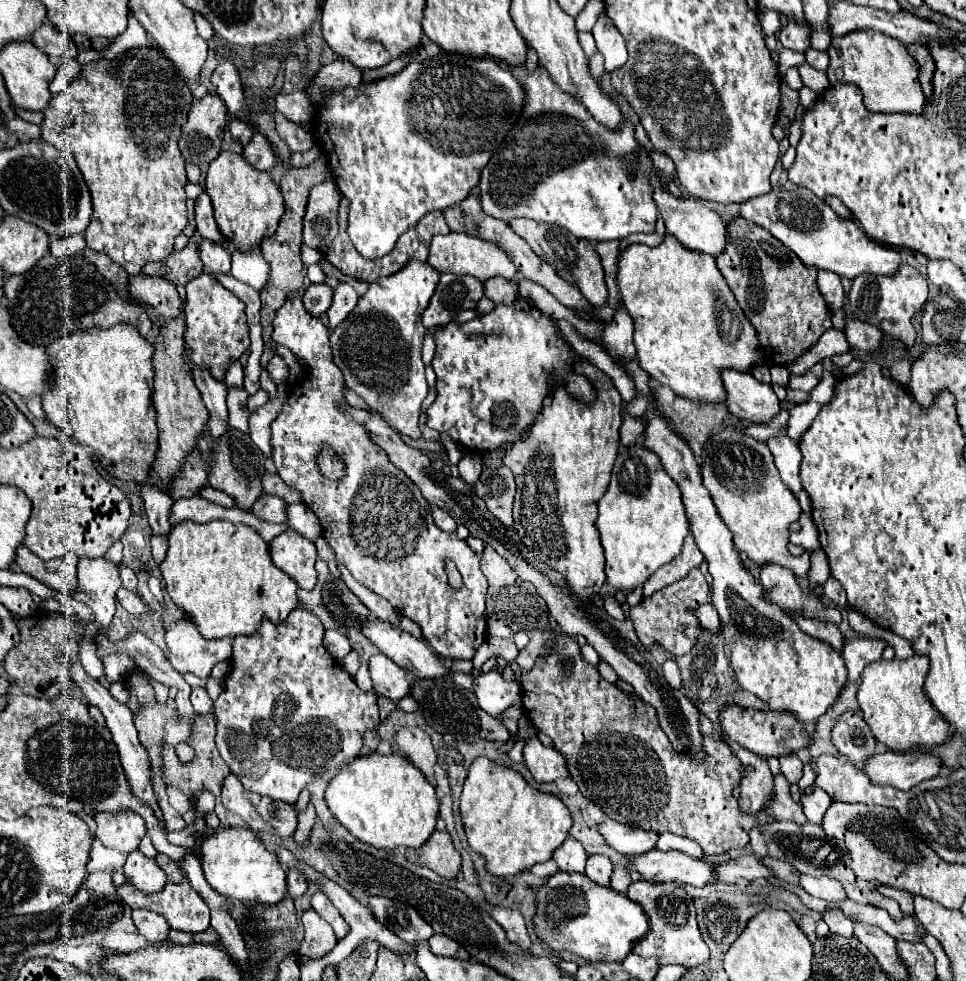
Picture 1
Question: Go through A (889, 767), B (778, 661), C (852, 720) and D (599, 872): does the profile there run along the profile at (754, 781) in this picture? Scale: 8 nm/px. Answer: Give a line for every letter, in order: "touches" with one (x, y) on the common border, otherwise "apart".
A: apart
B: apart
C: apart
D: apart

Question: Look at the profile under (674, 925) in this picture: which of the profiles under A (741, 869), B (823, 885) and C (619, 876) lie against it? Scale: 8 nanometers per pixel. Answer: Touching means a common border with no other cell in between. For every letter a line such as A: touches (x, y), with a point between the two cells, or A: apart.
A: apart
B: apart
C: touches (630, 884)

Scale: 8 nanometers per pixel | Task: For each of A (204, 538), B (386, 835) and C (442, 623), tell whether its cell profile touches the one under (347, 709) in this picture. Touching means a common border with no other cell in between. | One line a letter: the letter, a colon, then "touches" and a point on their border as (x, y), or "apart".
A: touches (268, 619)
B: touches (349, 761)
C: apart

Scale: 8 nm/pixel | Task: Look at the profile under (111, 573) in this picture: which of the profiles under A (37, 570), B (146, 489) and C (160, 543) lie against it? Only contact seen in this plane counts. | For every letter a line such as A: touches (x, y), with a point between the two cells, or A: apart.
A: touches (76, 578)
B: apart
C: apart

